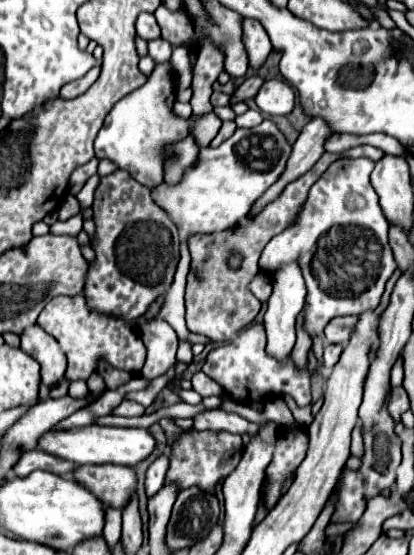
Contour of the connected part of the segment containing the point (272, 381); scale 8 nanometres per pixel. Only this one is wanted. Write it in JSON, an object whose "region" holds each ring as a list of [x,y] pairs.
{"region":[[[250,324],[244,328],[238,338],[230,340],[224,346],[216,346],[208,352],[206,362],[202,366],[202,372],[214,378],[224,392],[236,400],[238,404],[254,404],[254,402],[266,402],[276,396],[288,394],[296,400],[298,406],[308,406],[312,402],[310,392],[310,370],[308,364],[304,368],[298,368],[294,364],[292,356],[286,356],[284,360],[272,358],[266,352],[266,328],[264,324]]]}

